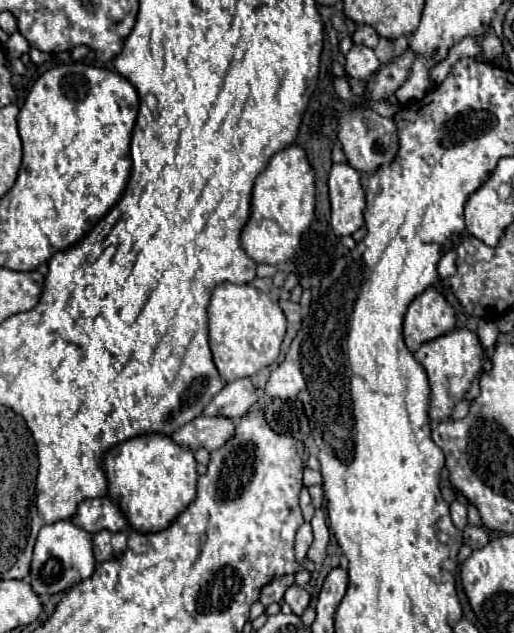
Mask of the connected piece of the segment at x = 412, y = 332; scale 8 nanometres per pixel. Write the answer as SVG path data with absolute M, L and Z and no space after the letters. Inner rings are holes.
M427 288L407 308L403 330L405 344L415 352L423 342L429 342L455 328L453 306L435 288Z

